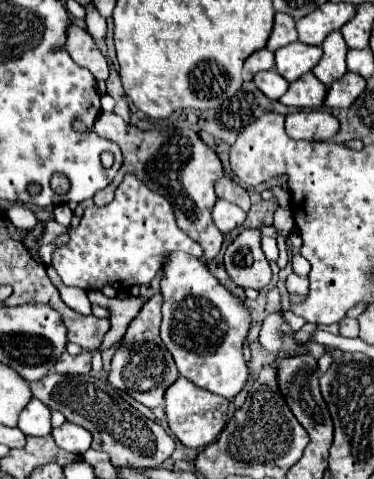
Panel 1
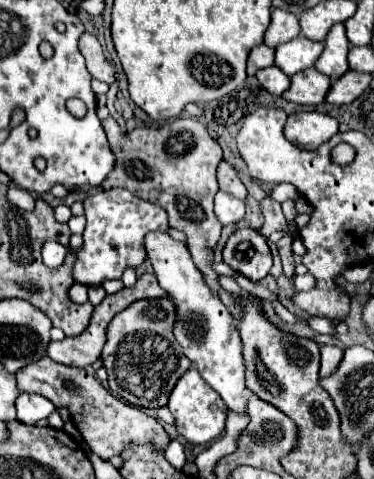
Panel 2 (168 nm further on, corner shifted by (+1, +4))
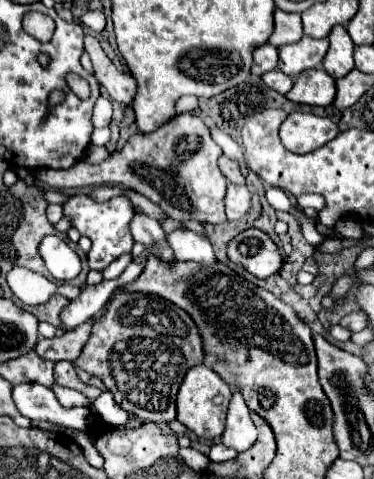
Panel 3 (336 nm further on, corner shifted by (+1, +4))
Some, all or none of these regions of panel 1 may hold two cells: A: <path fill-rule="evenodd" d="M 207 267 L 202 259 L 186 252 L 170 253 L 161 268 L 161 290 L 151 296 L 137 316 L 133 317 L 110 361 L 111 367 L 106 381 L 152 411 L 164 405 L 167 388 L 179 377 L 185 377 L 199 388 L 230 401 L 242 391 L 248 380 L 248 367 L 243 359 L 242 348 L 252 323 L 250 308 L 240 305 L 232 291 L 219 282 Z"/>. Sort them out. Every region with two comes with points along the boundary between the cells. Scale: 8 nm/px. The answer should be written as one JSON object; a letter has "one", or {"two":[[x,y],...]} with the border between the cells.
{"A":{"two":[[158,292],[162,297],[159,336],[165,348],[171,354],[180,376]]}}

